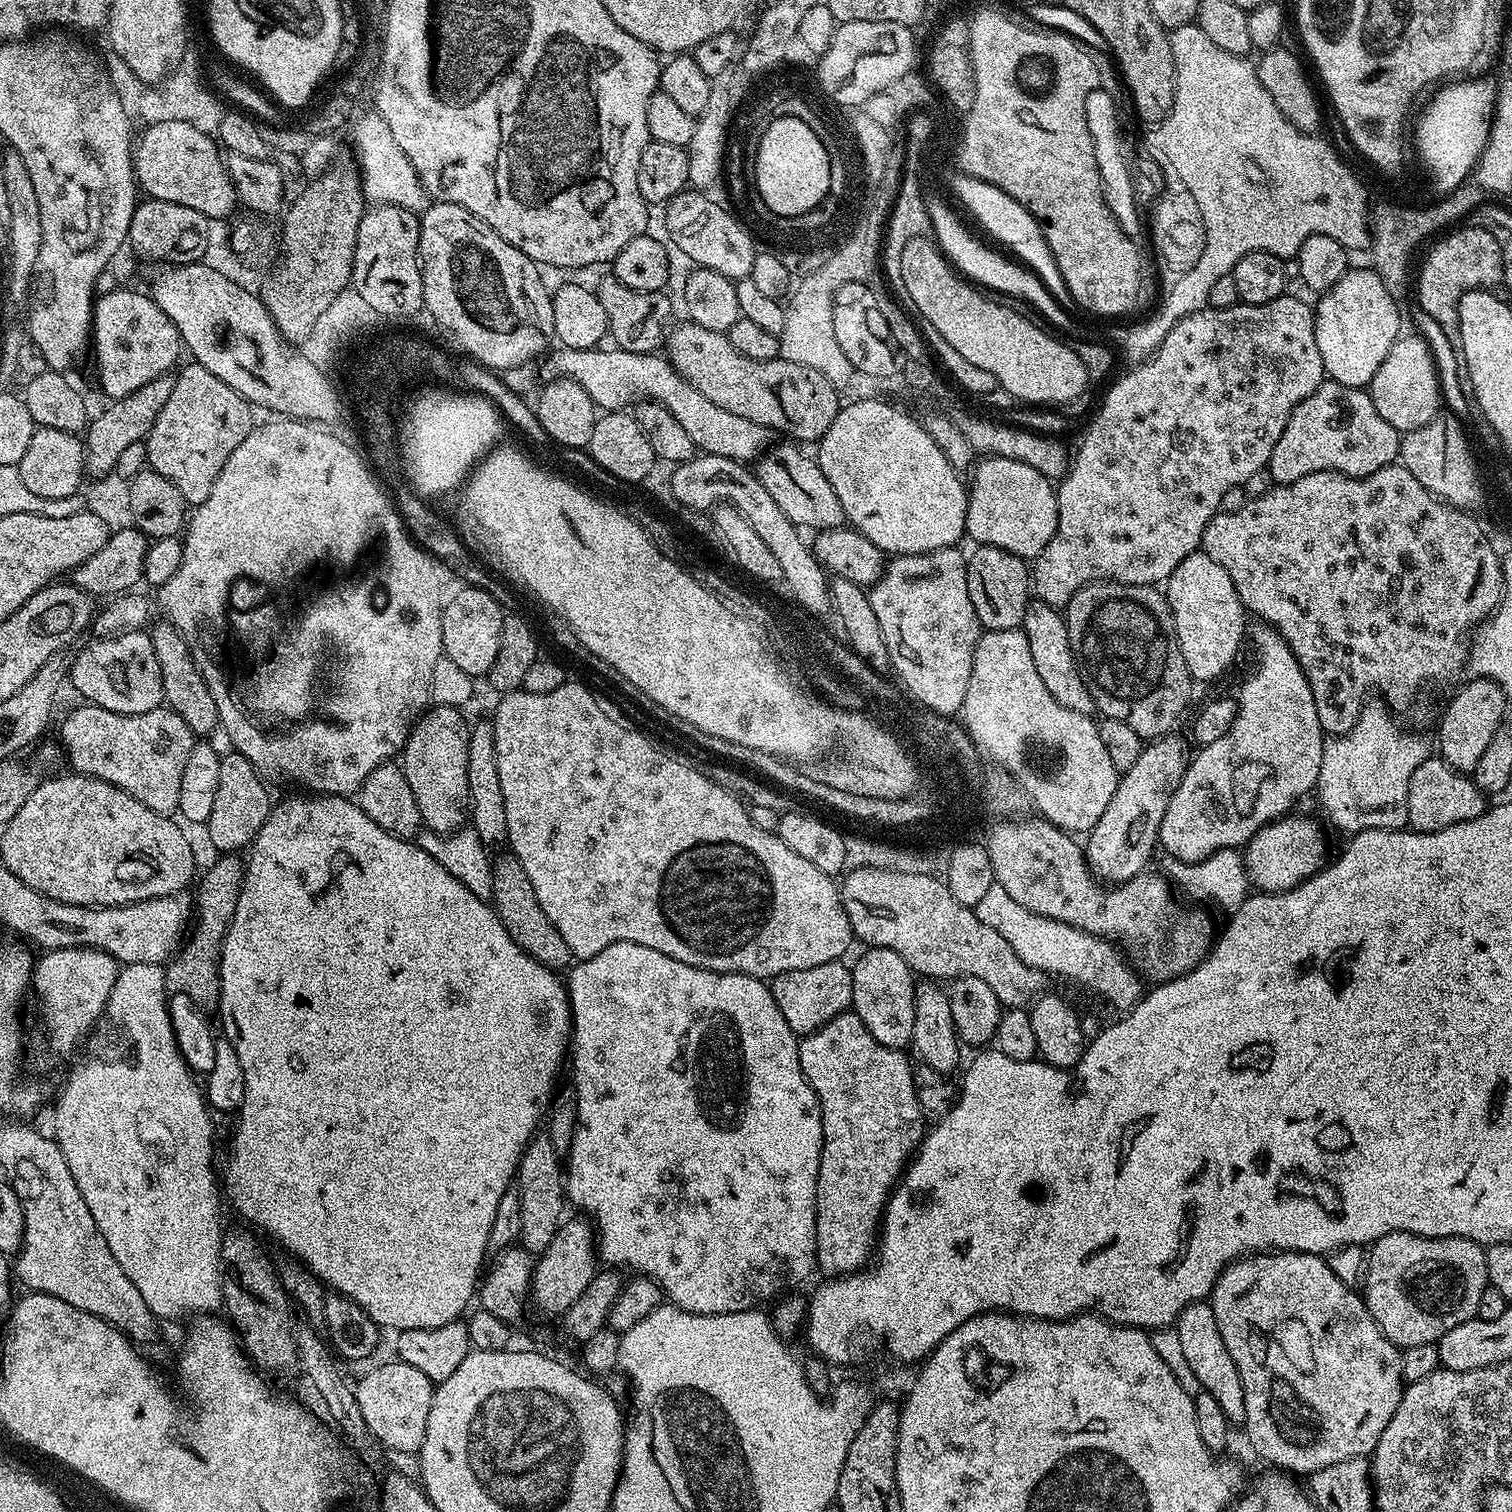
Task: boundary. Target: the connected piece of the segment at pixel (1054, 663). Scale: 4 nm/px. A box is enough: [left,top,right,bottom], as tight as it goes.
[1022,602,1096,716]

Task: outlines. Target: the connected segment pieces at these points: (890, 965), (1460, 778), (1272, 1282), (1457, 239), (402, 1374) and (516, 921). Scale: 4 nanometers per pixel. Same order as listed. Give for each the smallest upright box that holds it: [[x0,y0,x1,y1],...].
[[851,947,916,1049],[1407,758,1486,831],[1210,1251,1406,1474],[1414,226,1504,350],[354,1362,433,1453],[490,856,573,970]]

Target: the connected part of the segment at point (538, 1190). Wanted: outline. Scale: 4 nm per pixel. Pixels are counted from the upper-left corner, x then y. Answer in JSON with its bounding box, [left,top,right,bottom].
[514,1134,566,1254]

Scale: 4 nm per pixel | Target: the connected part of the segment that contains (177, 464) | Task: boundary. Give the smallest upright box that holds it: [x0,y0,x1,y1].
[147,362,254,506]

